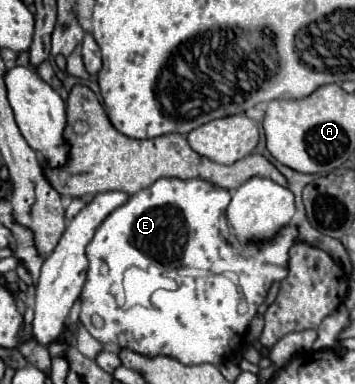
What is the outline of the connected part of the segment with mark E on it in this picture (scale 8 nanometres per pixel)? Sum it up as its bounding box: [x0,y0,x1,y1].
[79,179,297,365]

